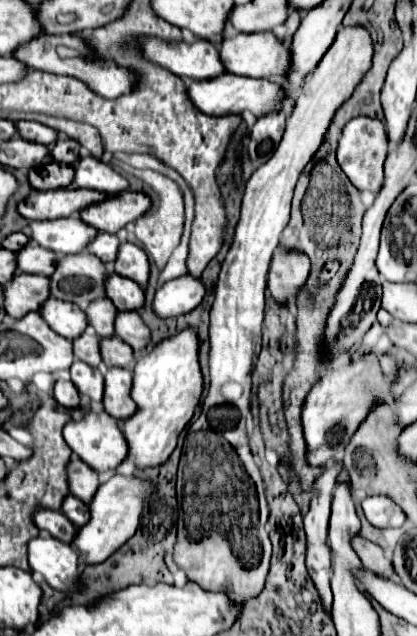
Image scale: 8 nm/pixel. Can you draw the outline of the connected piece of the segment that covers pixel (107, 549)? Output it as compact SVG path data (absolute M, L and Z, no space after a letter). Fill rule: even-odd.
M115 474L105 484L99 486L99 490L93 496L93 502L89 506L91 518L85 526L77 528L75 538L73 538L73 546L83 556L83 564L105 562L117 548L121 548L121 544L125 544L125 540L129 540L133 536L133 532L139 526L143 502L149 494L153 494L153 490L155 488L149 482L143 482L135 476L123 476L123 474Z

